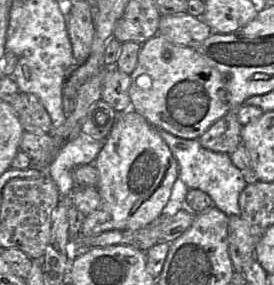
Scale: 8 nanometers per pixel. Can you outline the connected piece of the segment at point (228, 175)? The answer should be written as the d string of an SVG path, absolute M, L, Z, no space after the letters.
M159 130L159 133L177 161L179 179L188 189L199 189L207 193L213 200L213 205L228 217L240 215L239 196L246 182L229 154L208 150L201 146L198 139L179 138L163 130Z

